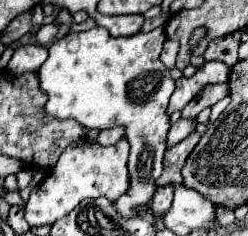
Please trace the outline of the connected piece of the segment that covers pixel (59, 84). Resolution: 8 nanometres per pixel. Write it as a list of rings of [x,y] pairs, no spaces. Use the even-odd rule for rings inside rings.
[[[93,27],[93,29],[81,31],[81,33],[69,33],[69,35],[65,35],[65,37],[61,37],[61,39],[57,39],[57,41],[51,43],[51,47],[49,47],[49,57],[47,57],[47,61],[45,61],[45,63],[39,67],[39,71],[37,71],[39,89],[47,95],[45,111],[47,111],[51,117],[57,117],[57,119],[75,119],[77,123],[81,123],[81,125],[87,127],[87,129],[109,129],[109,127],[115,127],[115,125],[125,125],[125,129],[127,129],[127,141],[129,141],[129,145],[131,145],[131,153],[129,153],[129,191],[127,191],[125,195],[121,195],[121,197],[115,201],[117,213],[123,215],[125,219],[137,217],[137,215],[139,215],[139,209],[141,209],[141,207],[147,207],[147,205],[151,203],[151,199],[153,199],[153,195],[155,195],[155,191],[157,191],[155,181],[159,179],[159,175],[161,175],[161,171],[163,171],[163,153],[165,153],[165,149],[167,149],[165,139],[167,139],[167,131],[169,131],[169,127],[171,127],[171,125],[169,125],[169,115],[165,113],[165,109],[167,109],[169,97],[171,97],[171,93],[173,93],[173,89],[175,89],[175,81],[171,79],[169,69],[159,61],[159,53],[161,53],[163,43],[165,43],[165,35],[161,33],[163,27],[157,27],[155,31],[137,33],[137,35],[133,35],[133,37],[111,37],[109,31],[105,31],[103,27]],[[147,77],[153,77],[153,81],[147,83]]]

